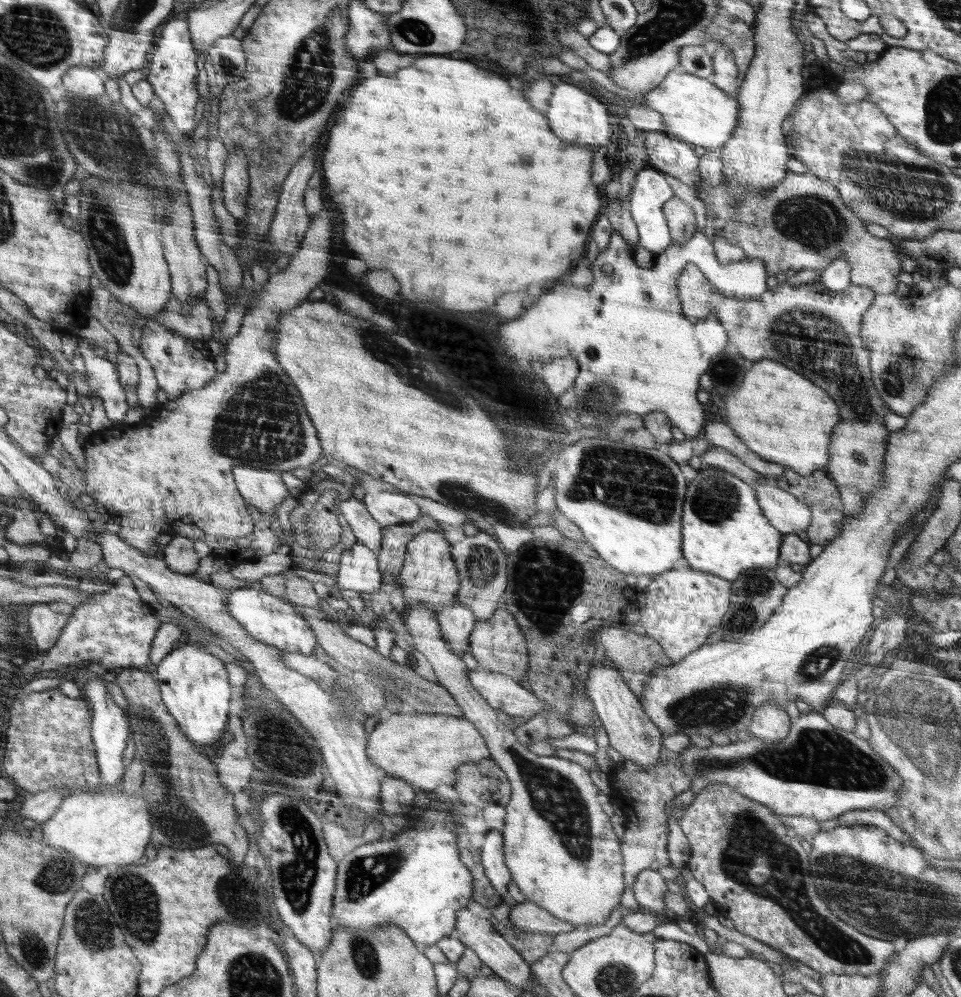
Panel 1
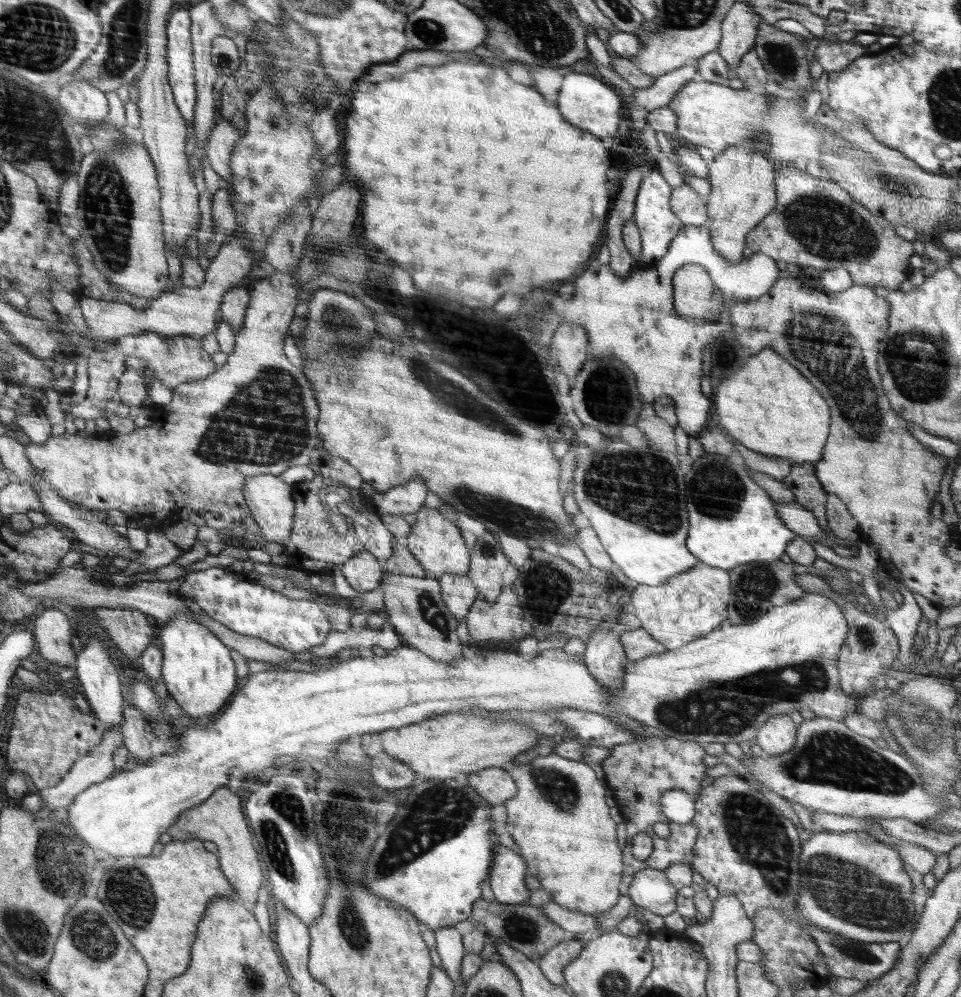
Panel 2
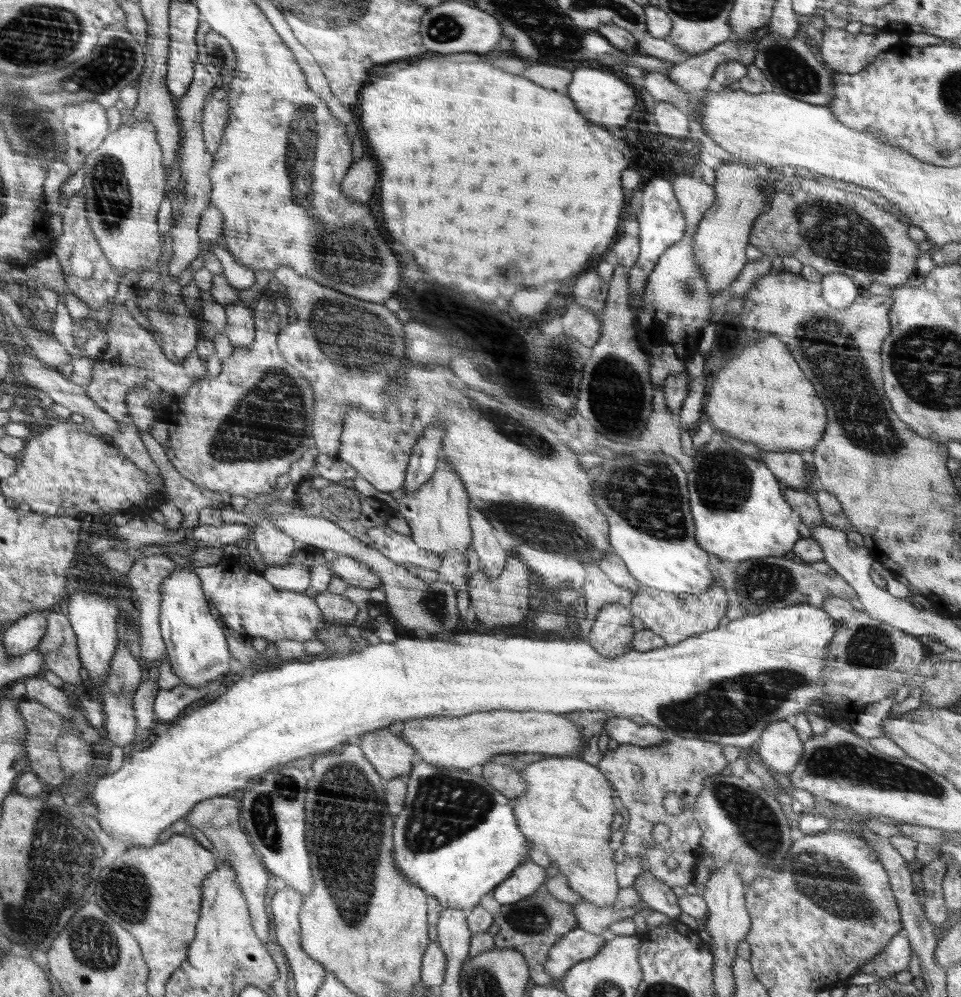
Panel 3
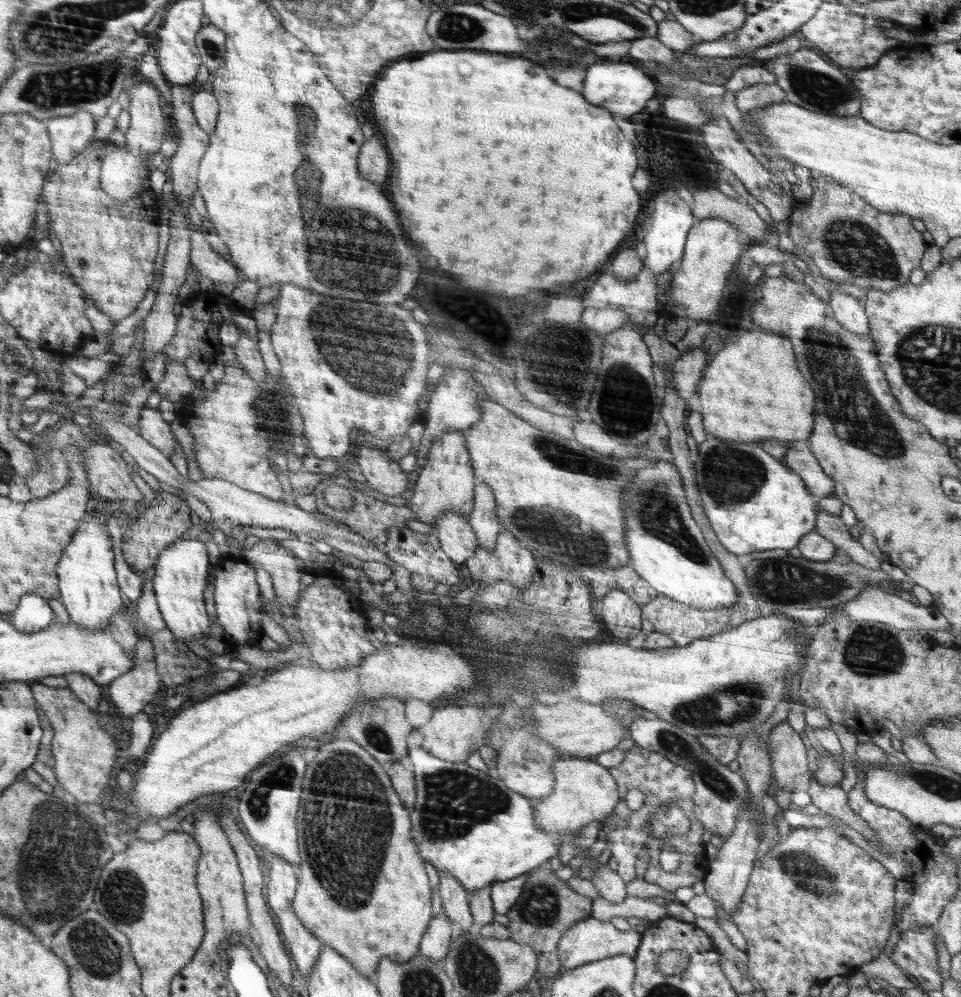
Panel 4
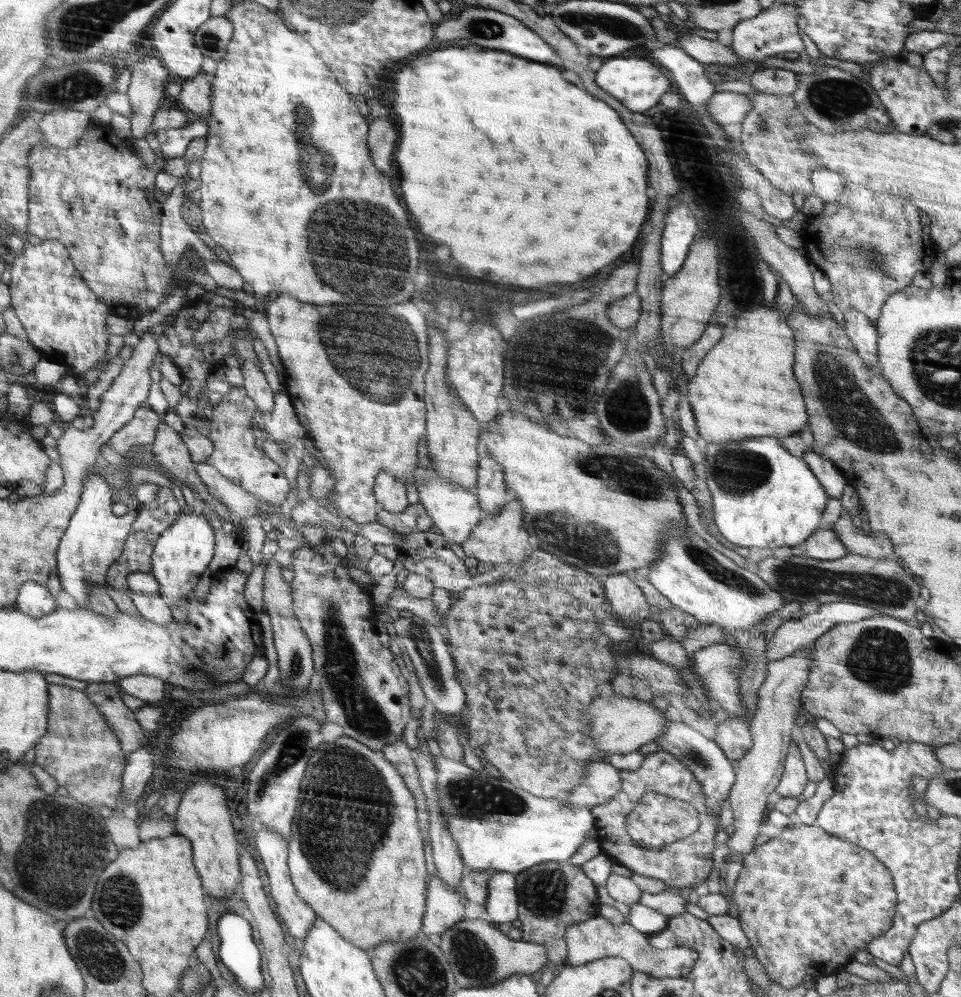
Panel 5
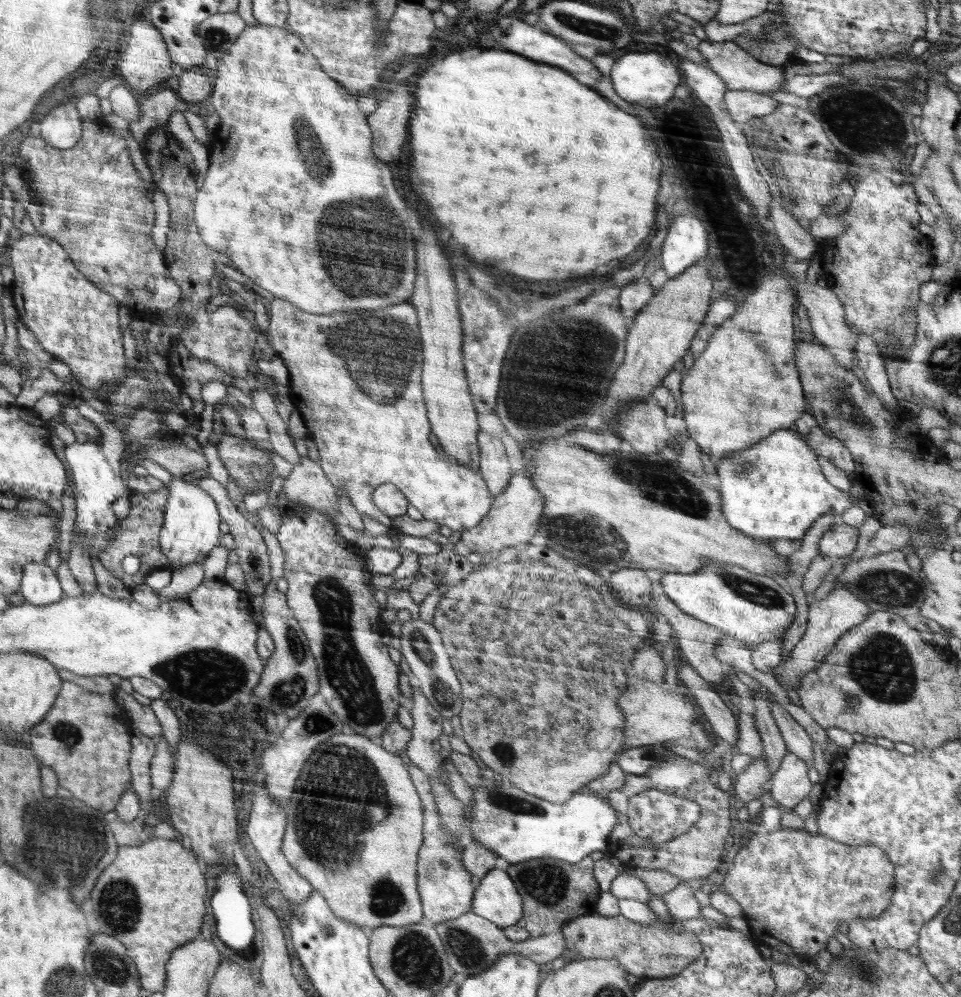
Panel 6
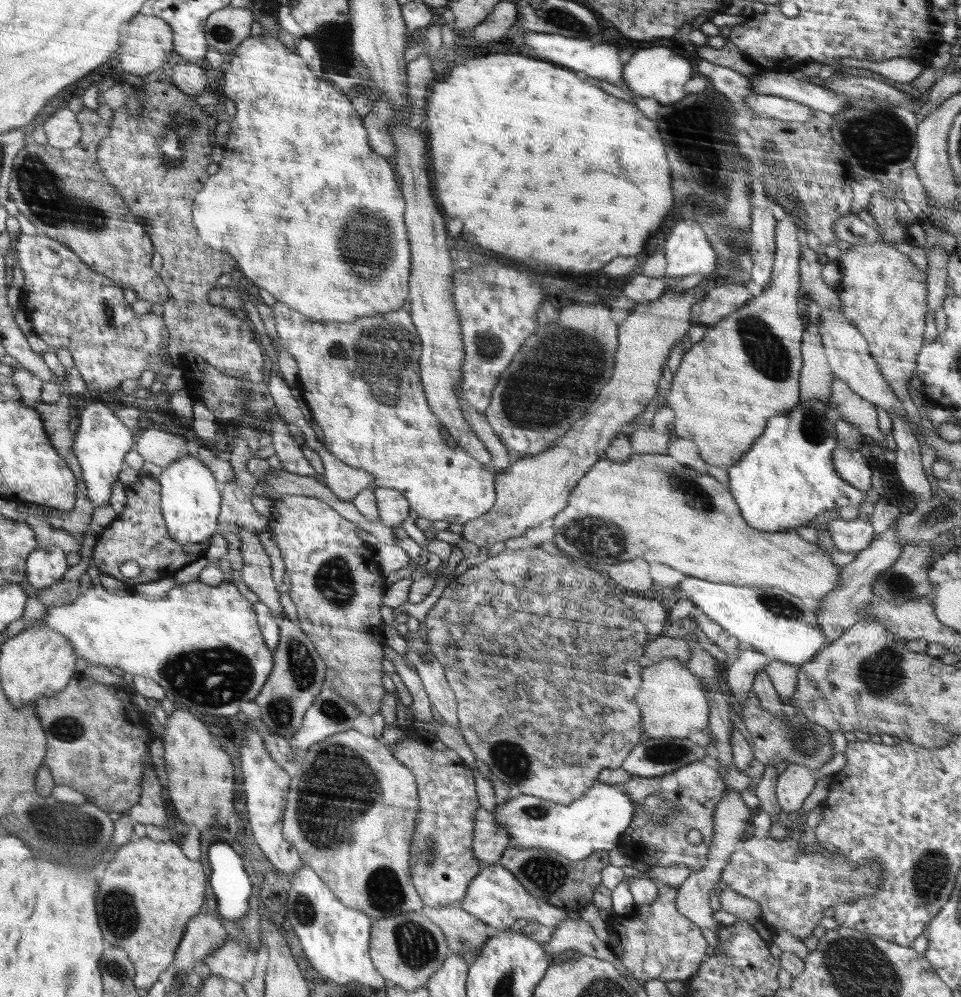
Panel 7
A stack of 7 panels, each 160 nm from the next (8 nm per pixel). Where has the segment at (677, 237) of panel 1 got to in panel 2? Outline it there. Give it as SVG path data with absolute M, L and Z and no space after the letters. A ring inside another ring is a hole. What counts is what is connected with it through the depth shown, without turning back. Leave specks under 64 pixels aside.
M688 184L672 192L672 210L683 222L683 227L700 227L707 225L707 198L700 197Z

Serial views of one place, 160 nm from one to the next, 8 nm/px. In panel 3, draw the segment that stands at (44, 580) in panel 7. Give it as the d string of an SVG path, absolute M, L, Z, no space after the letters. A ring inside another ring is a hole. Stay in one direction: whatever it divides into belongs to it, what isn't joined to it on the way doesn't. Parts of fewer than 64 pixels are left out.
M47 610L29 612L8 623L4 632L4 649L10 657L20 657L38 647L47 627Z

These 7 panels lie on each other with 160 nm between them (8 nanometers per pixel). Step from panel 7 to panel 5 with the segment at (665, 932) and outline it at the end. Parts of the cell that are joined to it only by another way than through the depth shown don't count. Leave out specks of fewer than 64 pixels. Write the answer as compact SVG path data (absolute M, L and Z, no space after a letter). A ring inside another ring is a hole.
M598 914L594 918L572 925L566 930L566 962L572 966L580 966L594 960L618 956L627 960L632 968L644 971L648 976L676 980L688 975L695 963L698 962L699 953L695 949L687 946L674 946L669 949L654 948L650 943L650 938L649 932L640 932L628 922L614 925Z

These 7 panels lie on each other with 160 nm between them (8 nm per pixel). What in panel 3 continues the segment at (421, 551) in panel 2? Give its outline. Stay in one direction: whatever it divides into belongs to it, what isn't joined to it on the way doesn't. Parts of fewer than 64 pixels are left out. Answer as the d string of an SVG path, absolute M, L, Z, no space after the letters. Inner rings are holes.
M438 463L435 474L428 483L416 492L408 492L398 503L398 512L407 519L411 528L412 540L428 552L441 555L445 552L466 552L474 539L471 529L470 508L471 499L467 495L461 478L451 469L451 466Z

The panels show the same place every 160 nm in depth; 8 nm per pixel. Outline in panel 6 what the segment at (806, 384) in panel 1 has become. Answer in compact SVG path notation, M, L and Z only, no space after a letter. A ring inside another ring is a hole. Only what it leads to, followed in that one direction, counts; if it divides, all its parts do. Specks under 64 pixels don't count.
M779 266L770 271L753 293L741 303L740 308L722 323L710 337L706 352L696 358L688 373L684 371L681 382L682 406L690 436L698 442L702 452L713 461L730 456L734 450L744 450L764 436L780 428L790 428L805 411L805 396L800 386L798 371L794 366L796 346L794 313L797 299L793 286Z

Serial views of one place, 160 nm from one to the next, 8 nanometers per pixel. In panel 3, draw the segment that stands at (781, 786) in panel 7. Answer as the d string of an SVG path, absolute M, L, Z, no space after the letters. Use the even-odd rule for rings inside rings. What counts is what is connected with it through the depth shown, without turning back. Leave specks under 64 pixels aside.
M778 720L762 731L758 754L764 764L788 776L803 755L803 741L794 727Z

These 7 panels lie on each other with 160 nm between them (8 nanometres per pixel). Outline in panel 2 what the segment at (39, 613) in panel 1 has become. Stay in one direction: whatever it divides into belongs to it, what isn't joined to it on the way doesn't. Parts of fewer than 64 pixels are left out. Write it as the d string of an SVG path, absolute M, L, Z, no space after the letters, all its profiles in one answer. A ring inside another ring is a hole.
M53 607L40 612L33 624L38 652L46 661L59 666L58 671L76 664L77 656L72 650L70 638L73 630L64 611Z

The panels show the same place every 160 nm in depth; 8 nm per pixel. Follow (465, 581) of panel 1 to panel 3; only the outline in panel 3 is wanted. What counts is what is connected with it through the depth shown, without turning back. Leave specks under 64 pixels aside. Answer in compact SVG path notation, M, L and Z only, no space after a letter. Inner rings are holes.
M473 506L470 508L471 529L474 533L474 539L471 543L480 561L479 570L487 572L491 578L496 578L505 567L510 557L504 547L498 543L498 540L492 532L494 527L488 522L487 518L480 514Z

